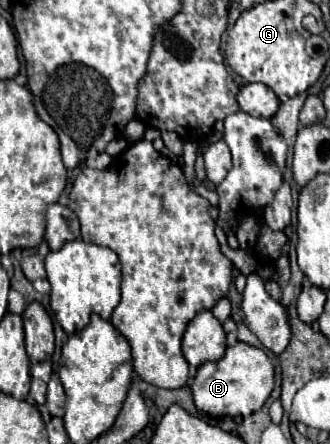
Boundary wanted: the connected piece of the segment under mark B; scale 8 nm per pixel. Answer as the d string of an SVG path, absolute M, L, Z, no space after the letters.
M236 343L226 349L220 361L204 363L192 381L192 395L198 413L210 417L248 417L256 413L274 387L274 367L262 349L246 343Z

